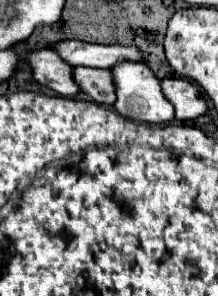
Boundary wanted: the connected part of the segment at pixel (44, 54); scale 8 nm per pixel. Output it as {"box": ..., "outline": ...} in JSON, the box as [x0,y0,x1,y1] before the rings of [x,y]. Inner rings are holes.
{"box":[26,50,78,96],"outline":[[[36,50],[28,52],[26,56],[32,76],[42,86],[52,88],[60,96],[74,96],[78,92],[78,86],[72,80],[72,66],[68,66],[56,52],[52,50]]]}

